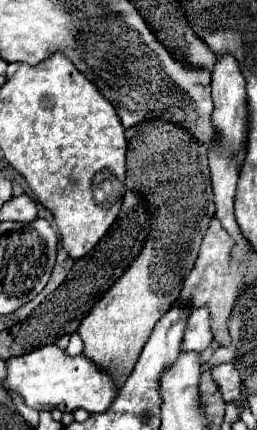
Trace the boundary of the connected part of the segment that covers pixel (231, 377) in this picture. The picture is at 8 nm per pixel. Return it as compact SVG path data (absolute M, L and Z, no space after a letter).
M222 363L222 365L212 367L212 377L218 383L226 403L240 399L240 377L238 377L238 371L234 369L234 365Z

